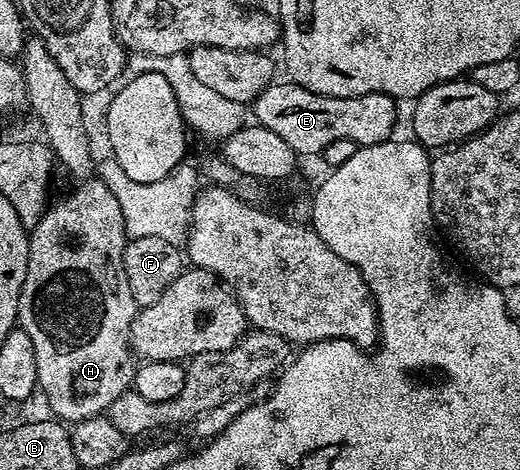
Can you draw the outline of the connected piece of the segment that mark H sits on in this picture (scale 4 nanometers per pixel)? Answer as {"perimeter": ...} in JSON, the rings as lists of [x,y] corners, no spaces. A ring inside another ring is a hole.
{"perimeter":[[[99,178],[84,180],[69,196],[64,196],[44,213],[28,238],[26,282],[18,298],[18,327],[34,342],[34,362],[38,362],[39,391],[44,391],[48,408],[61,422],[77,422],[103,416],[119,396],[133,387],[137,361],[130,347],[132,323],[138,306],[126,282],[124,248],[130,239],[124,231],[122,206]]]}

